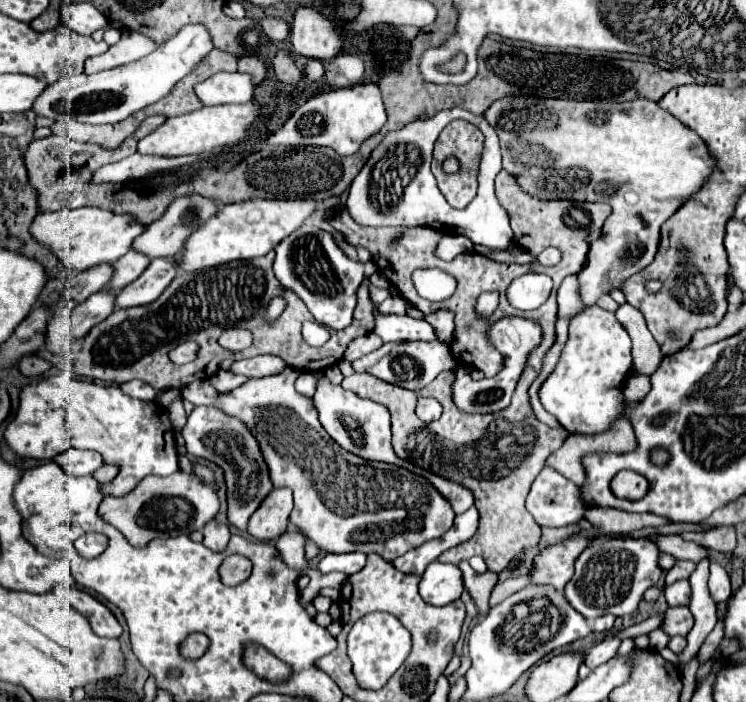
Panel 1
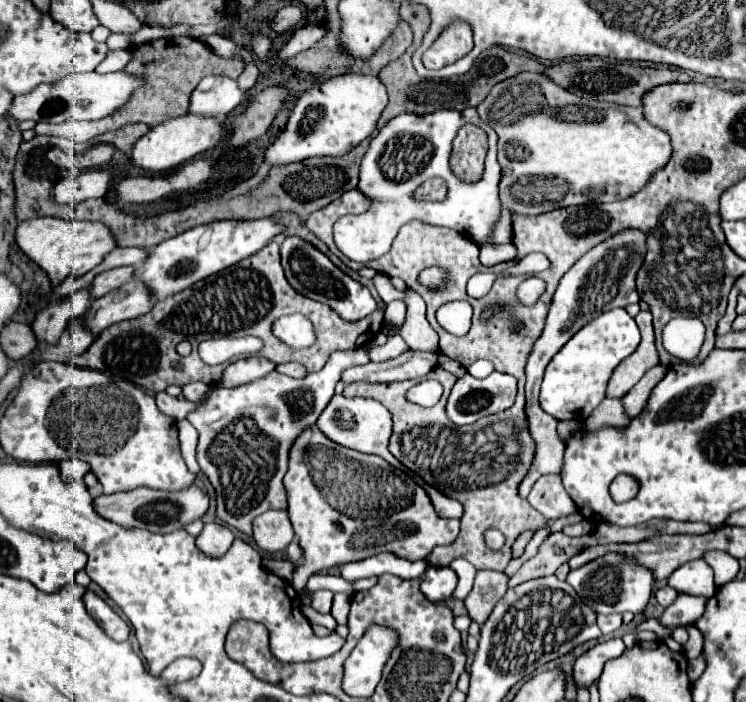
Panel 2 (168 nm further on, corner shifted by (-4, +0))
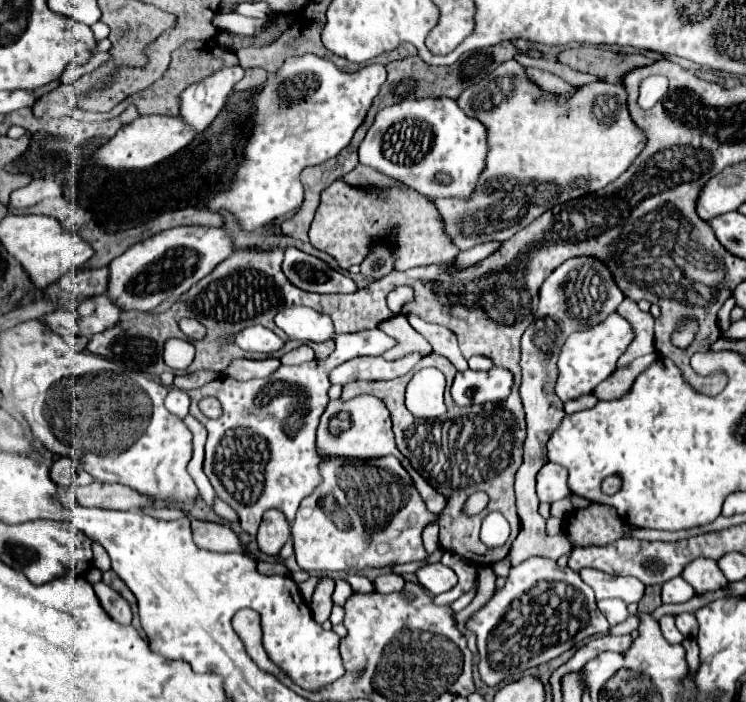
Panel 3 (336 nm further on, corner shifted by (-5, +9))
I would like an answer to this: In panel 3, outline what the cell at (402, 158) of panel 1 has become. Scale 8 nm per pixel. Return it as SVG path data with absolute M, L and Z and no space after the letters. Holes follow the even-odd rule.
M406 99L376 115L374 125L360 143L360 163L402 181L406 187L412 187L430 199L470 199L482 171L486 169L486 135L488 131L484 123L468 117L454 99ZM440 171L452 177L450 185L434 185L432 177Z

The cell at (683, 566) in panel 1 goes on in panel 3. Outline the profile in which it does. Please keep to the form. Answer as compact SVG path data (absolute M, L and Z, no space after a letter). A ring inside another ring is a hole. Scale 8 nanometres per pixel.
M698 557L698 559L690 561L690 565L686 565L682 571L682 579L686 583L690 583L698 595L704 591L716 591L716 589L722 589L728 585L728 581L722 575L722 571L718 569L716 561L706 559L706 557Z

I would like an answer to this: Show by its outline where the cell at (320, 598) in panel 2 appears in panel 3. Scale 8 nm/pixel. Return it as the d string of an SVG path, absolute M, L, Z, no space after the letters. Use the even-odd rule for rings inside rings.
M320 577L318 585L314 589L312 601L310 601L310 609L312 609L312 617L322 625L324 621L328 621L330 609L332 609L332 593L334 593L334 579L330 577Z

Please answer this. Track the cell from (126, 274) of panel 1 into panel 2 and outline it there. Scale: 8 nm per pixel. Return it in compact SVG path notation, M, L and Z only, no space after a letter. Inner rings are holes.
M121 266L121 268L113 268L113 270L97 274L91 288L89 288L91 298L95 300L95 298L101 298L101 296L109 294L111 290L121 288L125 282L129 282L133 278L133 272L135 272L133 266Z

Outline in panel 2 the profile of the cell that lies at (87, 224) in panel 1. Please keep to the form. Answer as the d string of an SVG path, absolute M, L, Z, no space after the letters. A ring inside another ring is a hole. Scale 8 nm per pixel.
M33 218L19 222L17 246L49 274L53 288L67 276L83 276L103 262L105 254L115 248L115 240L101 222L71 222L63 218Z

